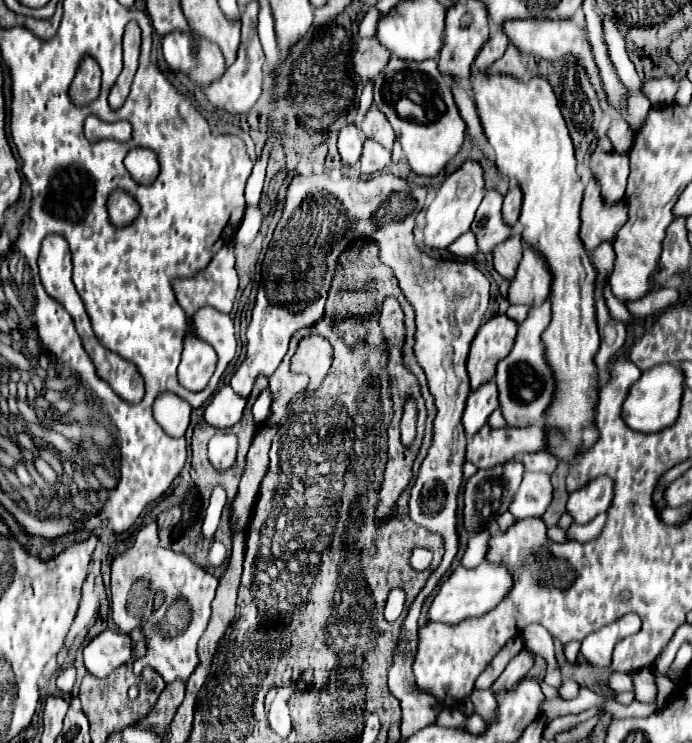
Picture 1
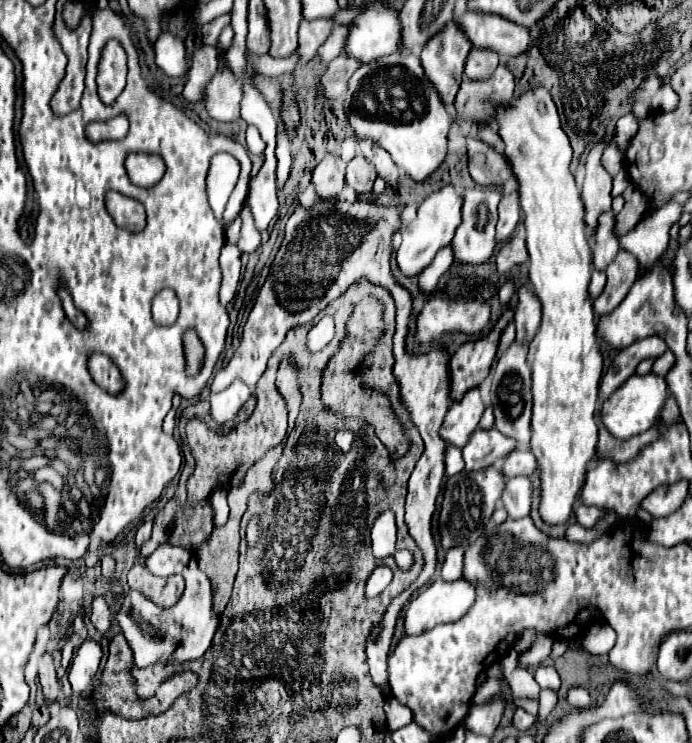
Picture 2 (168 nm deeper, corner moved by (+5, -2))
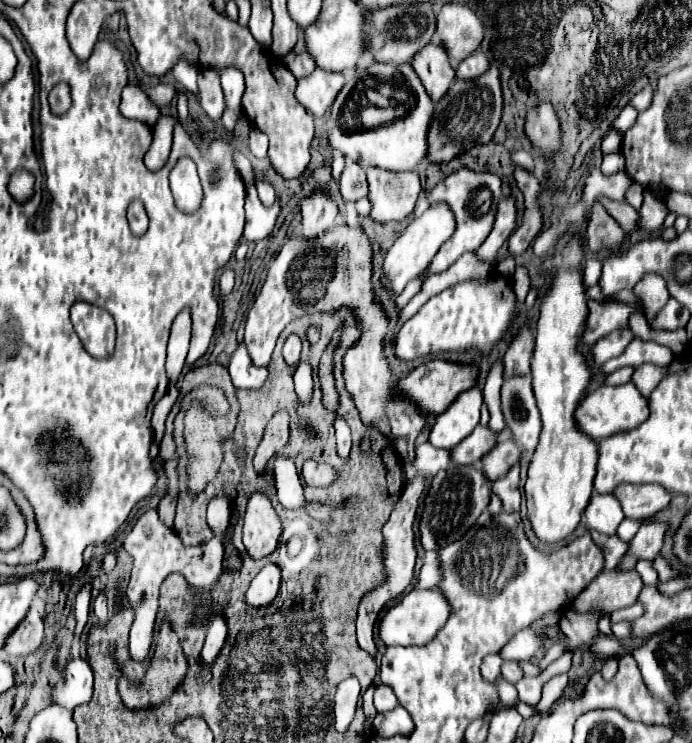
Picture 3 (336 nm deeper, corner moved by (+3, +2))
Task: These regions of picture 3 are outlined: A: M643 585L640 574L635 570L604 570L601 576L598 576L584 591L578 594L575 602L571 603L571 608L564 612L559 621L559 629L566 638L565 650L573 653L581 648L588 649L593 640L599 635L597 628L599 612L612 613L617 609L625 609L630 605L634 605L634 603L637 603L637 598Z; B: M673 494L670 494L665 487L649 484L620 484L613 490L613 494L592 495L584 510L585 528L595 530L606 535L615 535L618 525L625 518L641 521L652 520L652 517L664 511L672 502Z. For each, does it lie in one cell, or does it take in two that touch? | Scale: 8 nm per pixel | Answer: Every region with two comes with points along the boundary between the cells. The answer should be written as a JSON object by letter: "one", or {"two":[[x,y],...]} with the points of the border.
{"A":{"two":[[571,608],[573,607],[578,612],[598,612]]},"B":{"two":[[613,494],[619,502],[625,517]]}}

